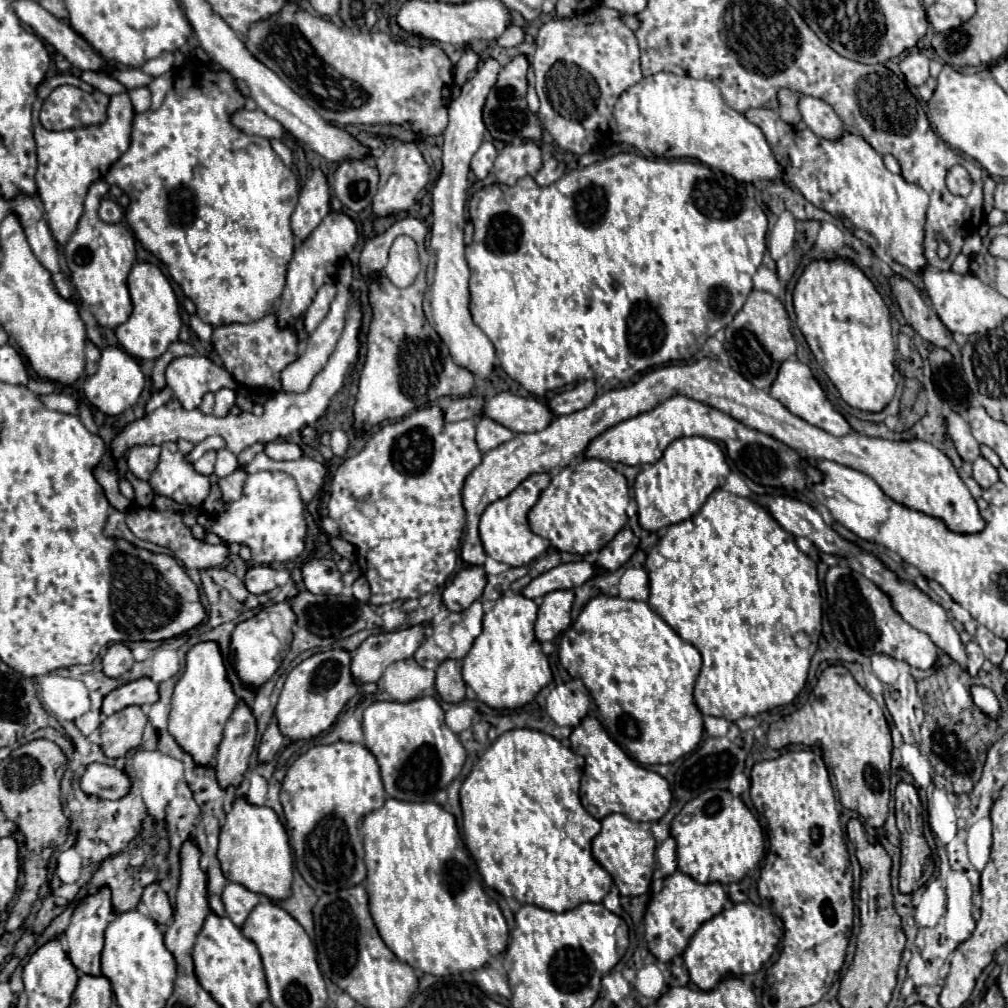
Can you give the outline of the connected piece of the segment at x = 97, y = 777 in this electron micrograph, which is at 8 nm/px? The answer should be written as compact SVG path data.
M91 763L81 777L83 793L99 799L121 799L129 793L129 787L129 777L123 771L103 763Z

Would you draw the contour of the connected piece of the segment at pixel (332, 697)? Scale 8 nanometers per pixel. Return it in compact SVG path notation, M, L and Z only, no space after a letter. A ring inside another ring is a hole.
M331 649L323 653L315 653L303 663L299 663L285 681L277 703L277 721L279 729L285 737L291 739L309 739L327 731L345 703L357 693L357 681L351 673L351 653L345 649Z

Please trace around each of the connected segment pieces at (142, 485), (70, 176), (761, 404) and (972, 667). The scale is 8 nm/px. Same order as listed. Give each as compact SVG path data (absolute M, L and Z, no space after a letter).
M127 471L125 477L129 479L129 483L131 483L133 489L135 489L135 503L137 503L139 507L149 507L151 501L153 501L153 489L151 489L151 485L149 485L147 481L137 479L131 471Z
M59 73L51 79L45 79L37 87L37 99L33 103L33 127L35 127L37 159L39 159L35 181L37 181L37 191L43 201L45 213L47 213L51 233L55 235L55 239L59 243L65 243L69 239L69 235L77 229L77 219L81 219L81 215L83 215L83 201L85 201L89 187L97 179L101 179L109 171L109 167L129 149L131 123L133 123L133 115L135 115L129 95L119 93L109 99L107 119L103 123L79 127L73 131L55 131L55 133L47 131L39 123L39 111L41 111L43 101L47 99L47 95L53 91L53 85L63 85L63 83L83 87L83 81L79 81L71 73Z
M703 357L693 363L669 365L661 369L647 371L635 385L613 389L601 397L597 397L589 407L575 411L571 415L559 415L551 421L551 425L537 433L517 433L511 441L495 447L483 455L483 461L467 475L463 485L463 507L467 513L467 531L465 541L461 547L461 557L469 565L483 565L485 563L485 549L479 539L479 517L485 507L497 499L507 497L523 479L531 473L549 473L561 467L567 467L577 457L583 455L585 447L591 439L595 439L605 429L631 419L639 413L651 411L665 399L673 395L685 395L709 407L715 407L729 417L737 419L749 429L761 431L787 447L795 449L801 457L813 459L829 459L839 465L857 469L869 475L887 497L893 501L921 511L929 517L941 519L953 533L981 533L985 529L985 519L979 513L977 501L971 497L967 485L961 481L957 469L953 467L951 459L941 453L937 447L925 441L887 441L887 439L873 439L863 437L859 433L849 433L843 437L835 437L815 425L809 425L801 417L789 413L777 399L773 399L767 391L753 387L745 377L741 377L731 367L721 365L717 359Z
M969 641L965 649L967 649L967 673L969 673L971 677L977 677L981 665L983 665L983 661L985 661L983 651L981 651L981 647L979 647L977 643L973 643L973 641Z

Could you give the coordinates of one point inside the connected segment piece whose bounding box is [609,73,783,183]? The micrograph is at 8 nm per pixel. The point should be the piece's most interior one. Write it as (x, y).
(666, 116)

